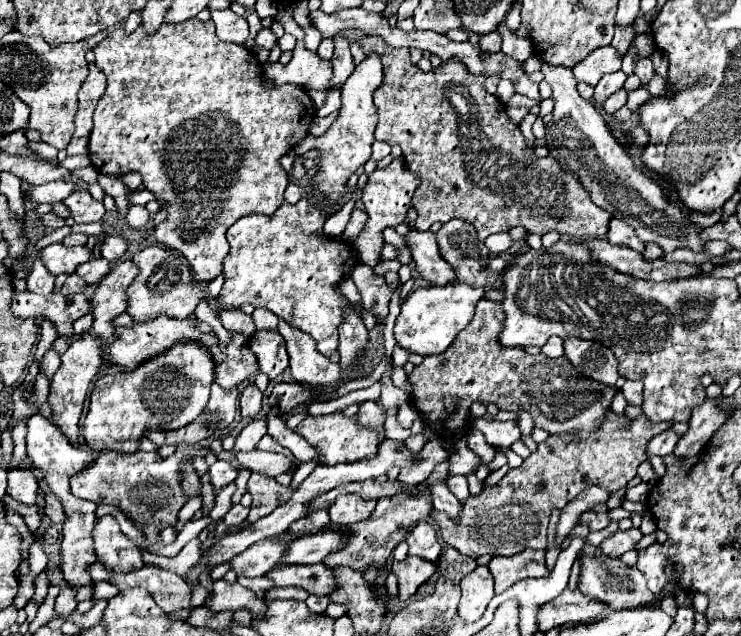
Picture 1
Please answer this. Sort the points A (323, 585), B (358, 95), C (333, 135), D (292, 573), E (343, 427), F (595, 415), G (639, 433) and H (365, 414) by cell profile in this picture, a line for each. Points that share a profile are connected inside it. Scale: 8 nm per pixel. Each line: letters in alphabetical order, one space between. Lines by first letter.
A D
B C
E
F
G
H

